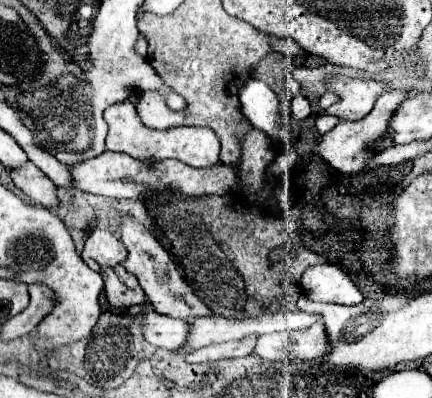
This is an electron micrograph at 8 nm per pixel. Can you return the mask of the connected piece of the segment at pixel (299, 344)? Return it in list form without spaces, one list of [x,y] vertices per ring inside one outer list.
[[[314,323],[308,329],[292,333],[272,333],[262,335],[254,349],[256,355],[270,361],[300,359],[310,361],[324,357],[328,353],[328,335],[324,335],[324,323]]]

